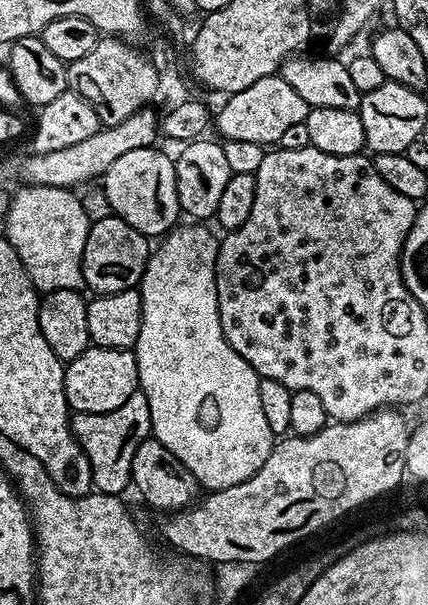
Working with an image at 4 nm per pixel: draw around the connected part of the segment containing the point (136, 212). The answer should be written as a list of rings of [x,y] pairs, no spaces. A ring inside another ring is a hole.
[[[156,146],[131,149],[131,153],[123,153],[115,165],[108,167],[103,176],[112,214],[146,237],[161,237],[174,230],[179,223],[177,214],[183,211],[175,183],[175,162],[157,150]]]

